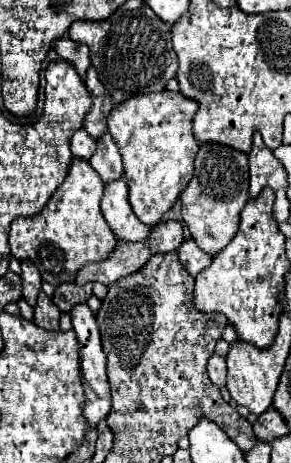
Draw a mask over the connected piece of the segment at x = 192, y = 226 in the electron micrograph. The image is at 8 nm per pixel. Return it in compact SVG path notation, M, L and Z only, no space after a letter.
M203 145L195 159L195 173L187 189L181 193L183 221L187 223L193 241L207 255L217 255L235 237L239 217L249 201L249 167L247 155L225 145Z

